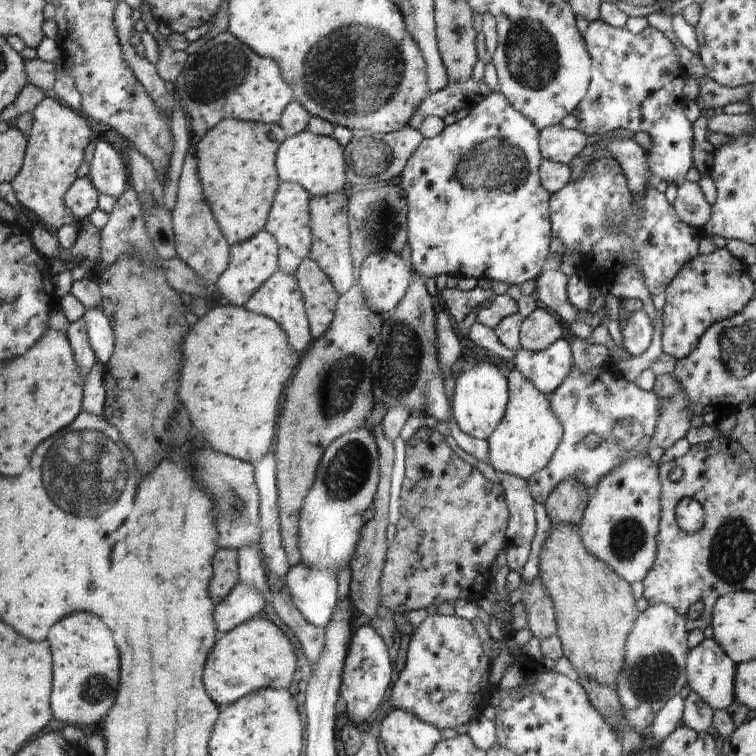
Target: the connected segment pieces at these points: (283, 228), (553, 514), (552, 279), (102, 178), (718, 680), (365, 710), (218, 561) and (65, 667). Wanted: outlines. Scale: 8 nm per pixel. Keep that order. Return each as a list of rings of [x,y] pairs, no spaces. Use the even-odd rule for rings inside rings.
[[[282,182],[276,191],[264,228],[274,236],[274,240],[278,245],[278,269],[290,275],[295,274],[296,269],[308,256],[310,246],[313,245],[310,228],[306,228],[308,222],[311,222],[310,216],[308,216],[308,202],[311,202],[310,193],[304,190],[304,187],[293,182]]]
[[[564,478],[564,482],[560,482],[560,486],[556,486],[556,490],[544,500],[546,514],[552,524],[578,526],[589,498],[586,486],[574,478]]]
[[[552,265],[544,266],[543,273],[537,278],[537,287],[534,294],[540,306],[548,310],[552,310],[554,314],[560,315],[564,322],[568,322],[568,326],[580,318],[589,320],[589,316],[577,308],[574,308],[568,302],[567,284],[568,277],[554,268]]]
[[[108,142],[96,143],[93,158],[89,162],[89,174],[99,194],[114,196],[116,200],[128,186],[128,172],[124,158]]]
[[[704,639],[692,648],[686,660],[688,686],[699,694],[708,706],[725,710],[734,702],[732,694],[734,662],[714,639]]]
[[[370,624],[354,630],[342,674],[340,694],[346,704],[346,714],[350,723],[359,725],[361,722],[368,721],[368,718],[376,712],[392,682],[392,676],[390,676],[392,662],[390,662],[388,647]]]
[[[219,548],[214,560],[215,574],[211,585],[208,586],[208,594],[212,602],[222,602],[240,580],[237,550],[234,548]]]
[[[80,611],[64,618],[64,622],[56,622],[56,626],[52,626],[52,634],[48,634],[48,642],[52,644],[52,658],[56,658],[56,690],[52,690],[52,710],[56,720],[82,729],[100,725],[116,700],[120,682],[120,656],[110,628],[98,616]]]

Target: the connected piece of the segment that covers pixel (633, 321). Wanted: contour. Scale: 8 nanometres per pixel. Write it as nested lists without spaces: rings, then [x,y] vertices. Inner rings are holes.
[[[643,308],[634,310],[628,318],[619,321],[623,347],[632,356],[640,356],[642,352],[646,352],[652,340],[652,324]]]

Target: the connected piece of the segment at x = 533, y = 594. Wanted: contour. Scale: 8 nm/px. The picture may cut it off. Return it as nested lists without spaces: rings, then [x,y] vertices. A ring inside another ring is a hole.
[[[538,576],[531,581],[524,581],[526,586],[521,586],[522,590],[522,604],[525,606],[525,611],[527,614],[528,627],[533,636],[538,638],[538,640],[546,640],[552,635],[556,634],[556,615],[554,612],[554,607],[552,604],[552,598],[550,594],[546,592],[544,584],[540,582]]]

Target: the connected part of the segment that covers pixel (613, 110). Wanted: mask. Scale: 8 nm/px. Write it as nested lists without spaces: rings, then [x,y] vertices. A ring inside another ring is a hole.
[[[601,19],[590,22],[584,38],[588,50],[591,51],[594,68],[588,94],[576,108],[580,111],[576,118],[582,121],[583,131],[590,138],[596,134],[620,130],[621,127],[627,127],[634,132],[646,132],[652,139],[652,148],[646,152],[646,164],[655,175],[655,181],[665,180],[668,184],[676,185],[683,183],[686,173],[692,168],[694,132],[690,120],[684,116],[686,110],[684,82],[687,80],[684,80],[684,70],[678,62],[674,44],[655,27],[650,26],[634,34],[625,27],[613,27]]]

